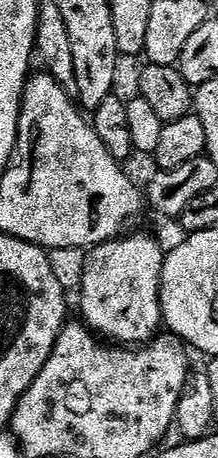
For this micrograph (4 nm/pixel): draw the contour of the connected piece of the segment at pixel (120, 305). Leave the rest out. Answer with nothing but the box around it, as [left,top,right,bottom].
[81,233,164,347]

